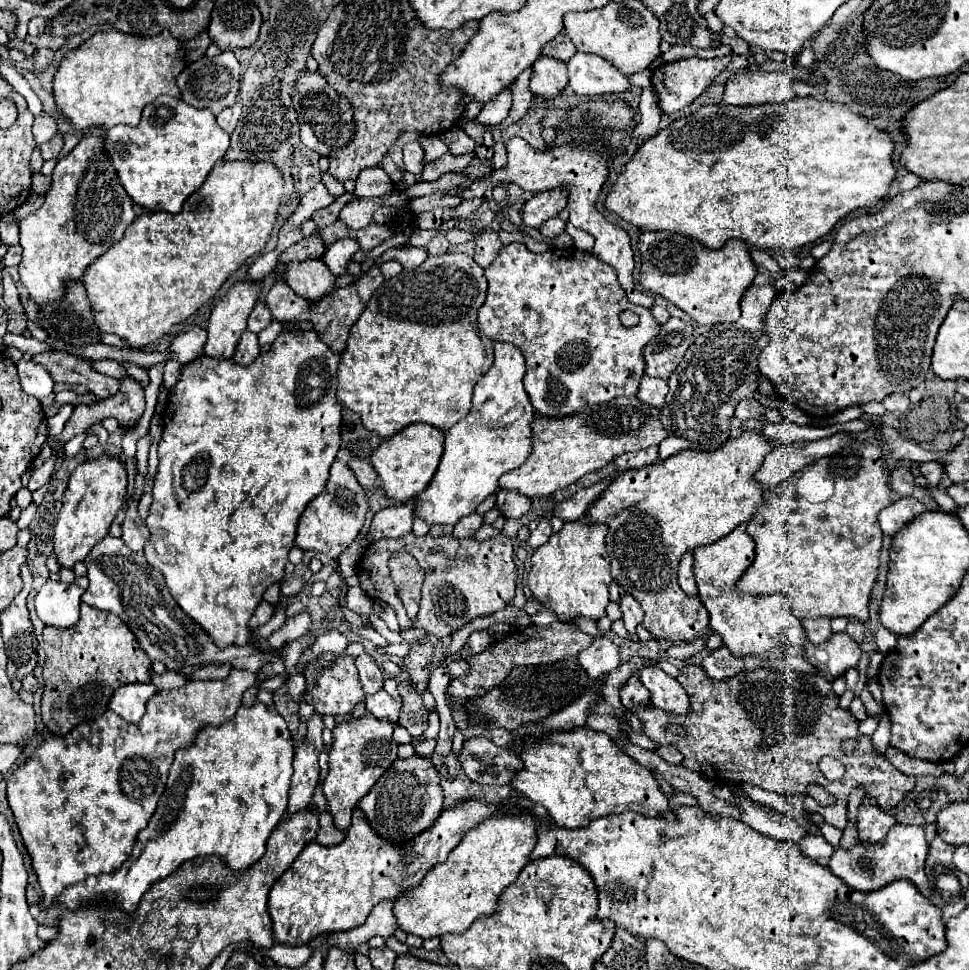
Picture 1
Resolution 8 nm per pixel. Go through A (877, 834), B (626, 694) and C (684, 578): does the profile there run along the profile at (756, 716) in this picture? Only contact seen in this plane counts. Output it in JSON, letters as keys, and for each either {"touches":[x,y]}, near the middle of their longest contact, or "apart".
{"A":{"touches":[877,804]},"B":{"touches":[639,705]},"C":"apart"}

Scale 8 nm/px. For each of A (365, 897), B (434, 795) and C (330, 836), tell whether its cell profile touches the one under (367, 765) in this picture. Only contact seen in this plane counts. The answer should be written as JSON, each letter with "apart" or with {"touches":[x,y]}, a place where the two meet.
{"A":{"touches":[350,818]},"B":{"touches":[375,781]},"C":{"touches":[333,822]}}

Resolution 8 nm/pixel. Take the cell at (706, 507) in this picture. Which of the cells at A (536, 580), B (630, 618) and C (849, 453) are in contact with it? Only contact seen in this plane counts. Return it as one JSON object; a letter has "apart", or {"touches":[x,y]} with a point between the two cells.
{"A":{"touches":[604,543]},"B":{"touches":[637,602]},"C":{"touches":[759,507]}}

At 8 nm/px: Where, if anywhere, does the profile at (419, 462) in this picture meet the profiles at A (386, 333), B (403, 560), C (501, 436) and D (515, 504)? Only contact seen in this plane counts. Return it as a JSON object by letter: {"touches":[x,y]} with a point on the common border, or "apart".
{"A":{"touches":[412,424]},"B":"apart","C":{"touches":[436,468]},"D":"apart"}

